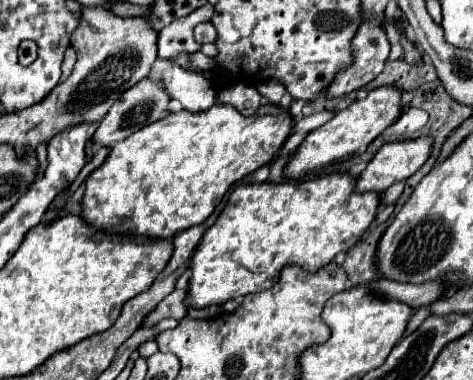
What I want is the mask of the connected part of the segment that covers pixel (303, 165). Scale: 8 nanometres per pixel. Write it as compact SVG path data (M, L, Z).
M386 85L386 87L380 87L380 89L368 91L368 95L364 99L350 103L346 109L338 111L328 123L310 131L304 137L304 141L298 145L298 149L290 155L290 161L284 167L284 175L290 177L290 179L300 179L306 173L320 169L320 167L324 167L332 161L352 157L352 155L362 155L366 151L366 147L388 125L392 125L398 119L400 109L402 109L402 103L400 103L400 91L398 89L392 89L390 85Z

